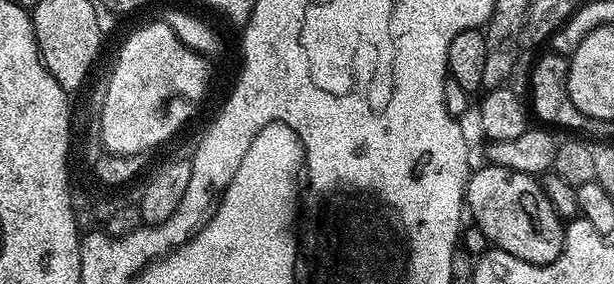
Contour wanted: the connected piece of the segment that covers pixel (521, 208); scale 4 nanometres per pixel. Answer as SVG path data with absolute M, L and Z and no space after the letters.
M486 164L483 167L483 170L475 169L471 173L469 182L466 183L465 205L468 207L469 217L470 214L474 217L471 218L473 225L481 228L487 243L537 266L546 266L561 256L564 222L558 217L558 213L554 211L552 204L548 204L548 196L544 196L539 179L499 166Z

